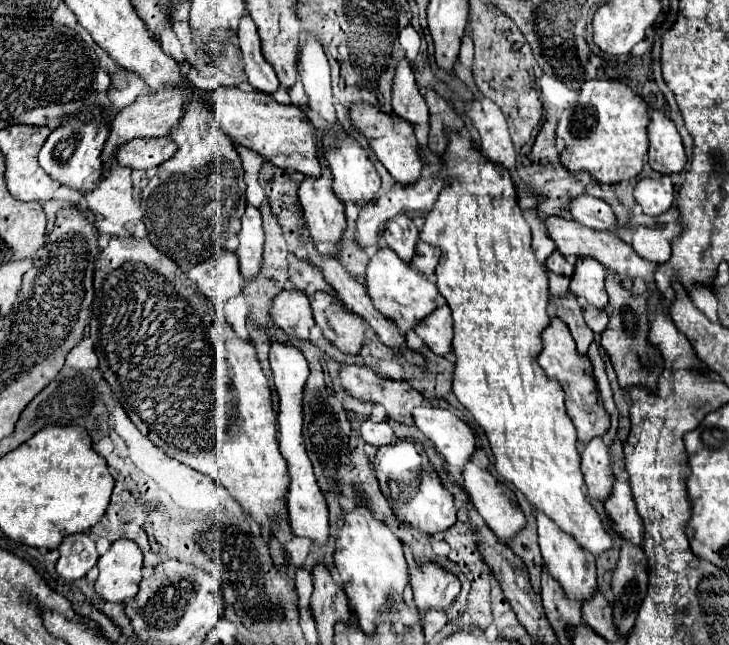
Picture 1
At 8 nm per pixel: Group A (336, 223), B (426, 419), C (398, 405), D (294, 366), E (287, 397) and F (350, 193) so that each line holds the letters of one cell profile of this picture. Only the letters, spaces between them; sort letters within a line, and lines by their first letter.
A
B
C
D E
F

